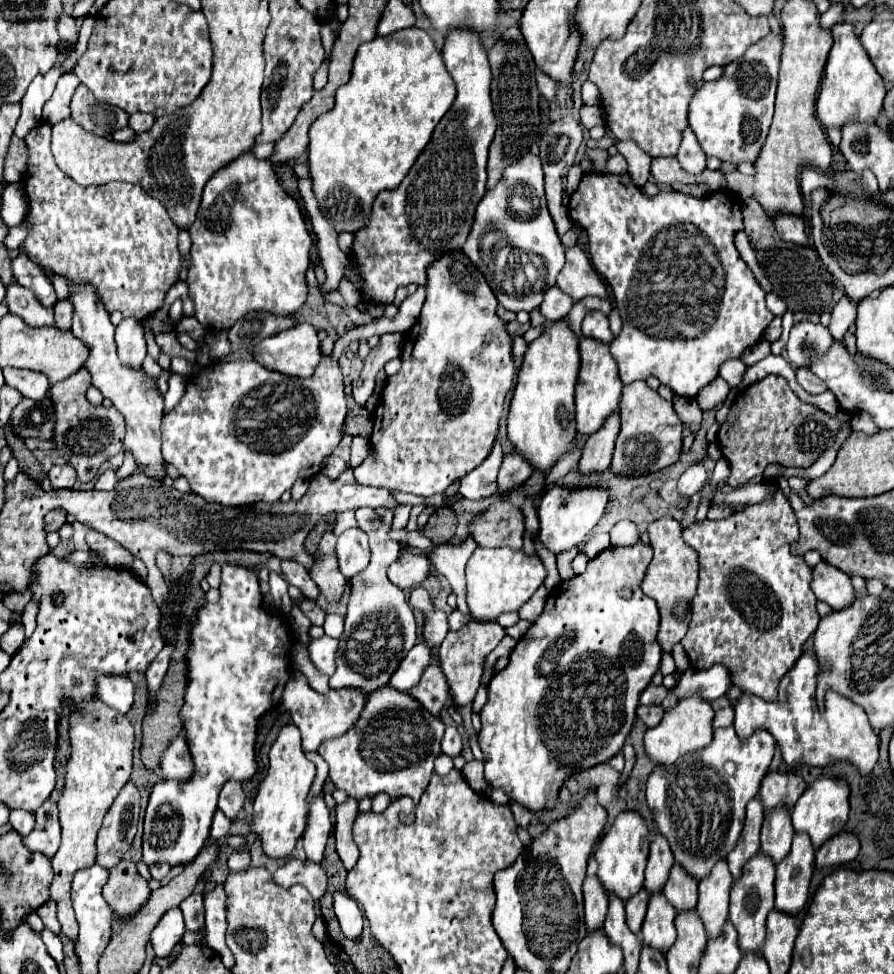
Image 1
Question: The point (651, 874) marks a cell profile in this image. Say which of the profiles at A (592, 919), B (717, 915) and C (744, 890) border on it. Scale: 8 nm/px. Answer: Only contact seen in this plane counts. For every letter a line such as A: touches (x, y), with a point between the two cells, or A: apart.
A: apart
B: apart
C: apart

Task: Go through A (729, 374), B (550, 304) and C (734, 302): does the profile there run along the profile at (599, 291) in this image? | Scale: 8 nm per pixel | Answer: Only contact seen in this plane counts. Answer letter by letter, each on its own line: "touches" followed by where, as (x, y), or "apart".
A: apart
B: touches (564, 292)
C: touches (599, 275)

